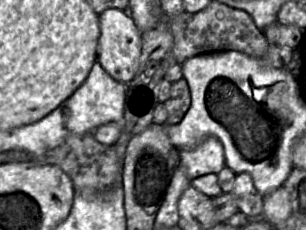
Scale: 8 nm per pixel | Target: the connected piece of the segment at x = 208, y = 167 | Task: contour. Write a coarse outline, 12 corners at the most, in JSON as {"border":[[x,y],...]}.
{"border":[[211,136],[180,151],[190,180],[225,166],[221,141]]}

